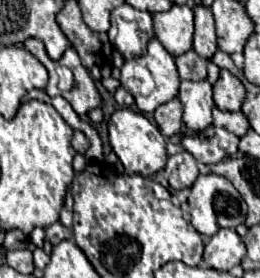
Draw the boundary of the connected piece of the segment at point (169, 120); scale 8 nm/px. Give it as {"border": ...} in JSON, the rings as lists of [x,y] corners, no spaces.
{"border":[[[173,98],[167,104],[161,104],[153,112],[153,118],[155,118],[155,122],[157,122],[157,126],[165,138],[179,134],[179,130],[183,126],[183,106],[181,106],[179,98]]]}

